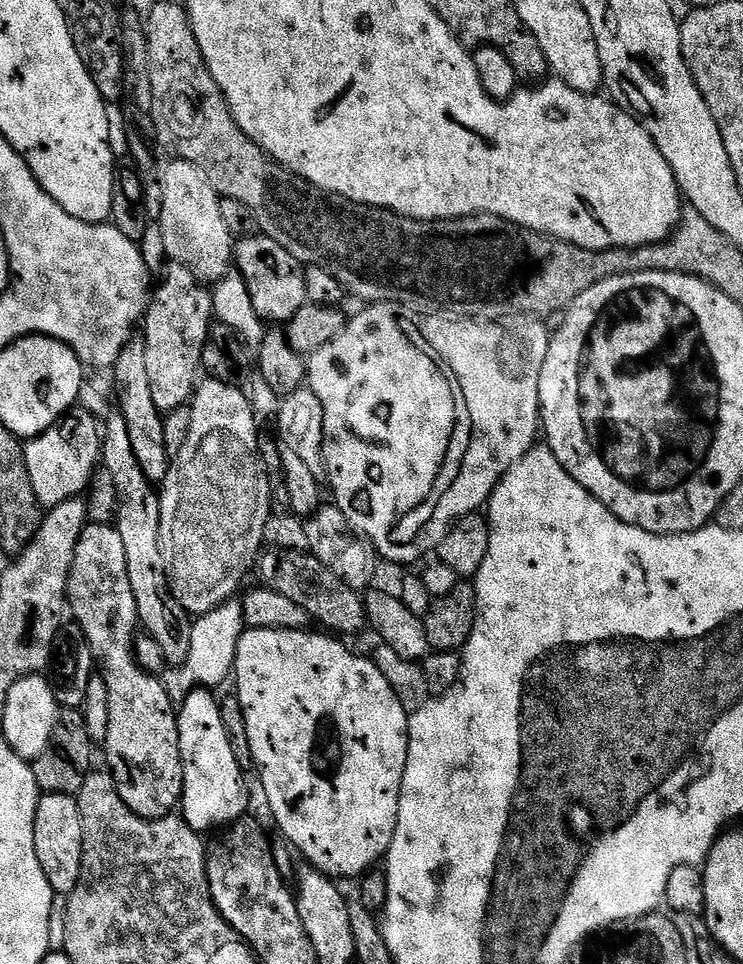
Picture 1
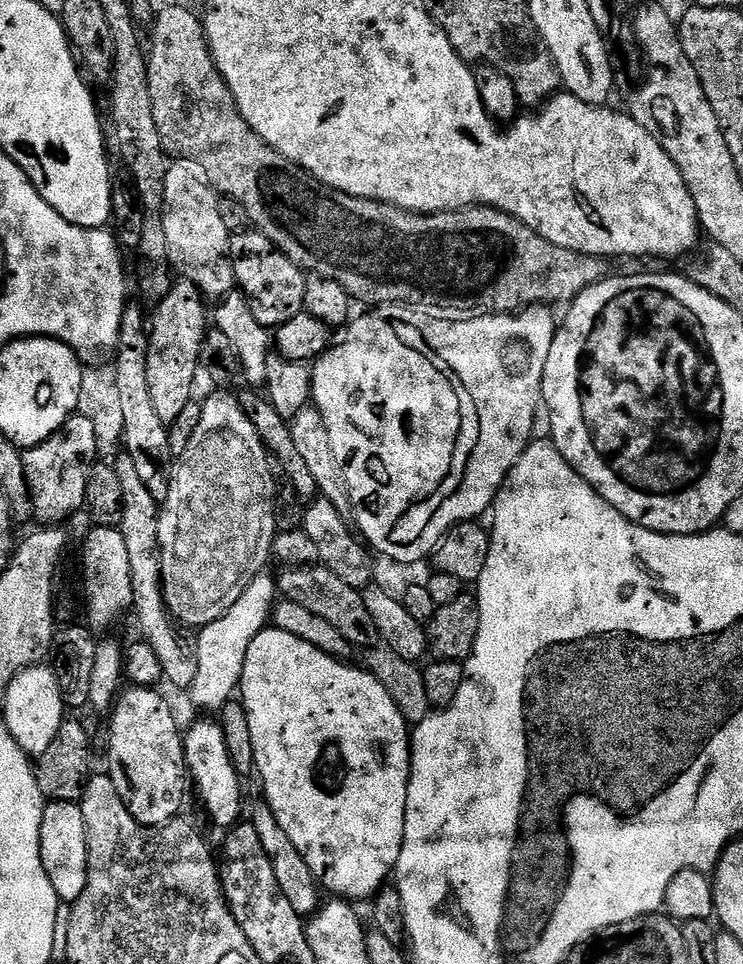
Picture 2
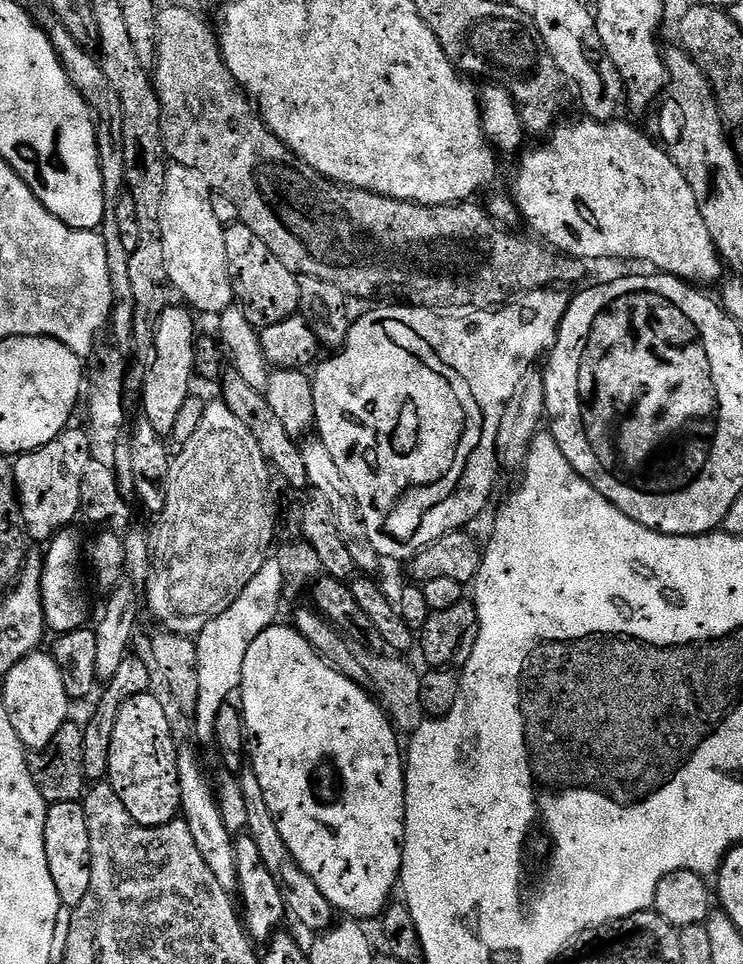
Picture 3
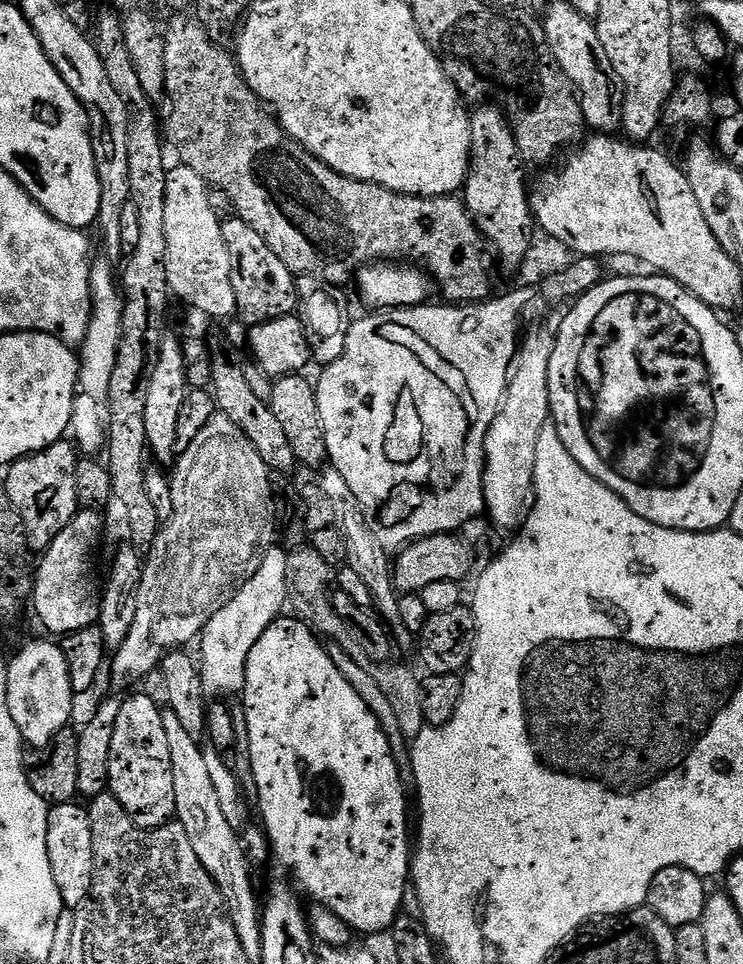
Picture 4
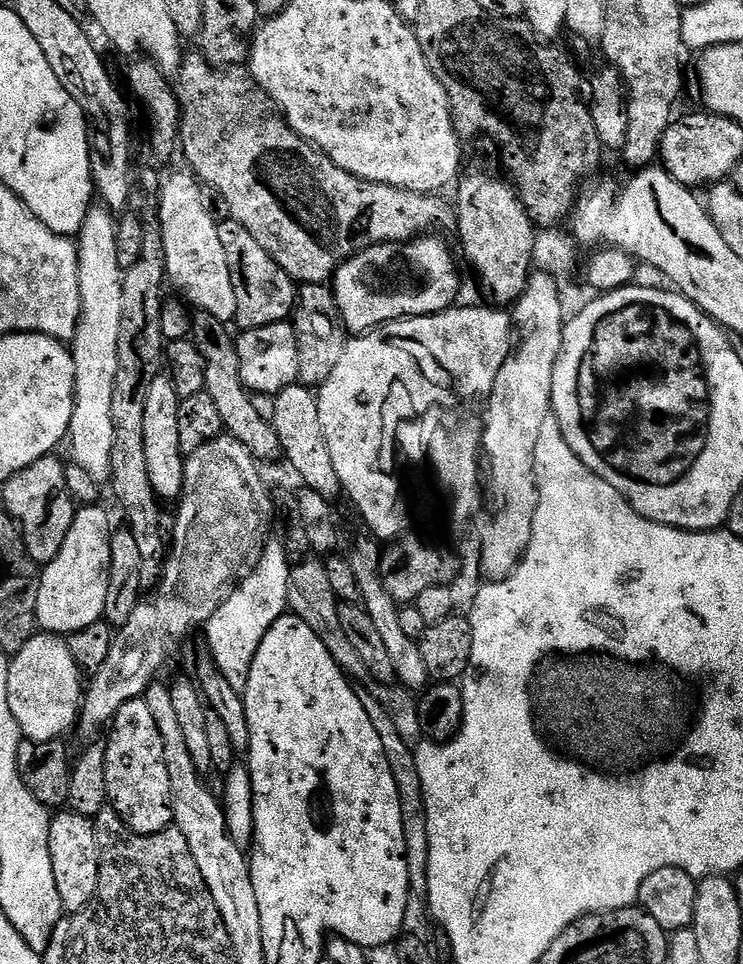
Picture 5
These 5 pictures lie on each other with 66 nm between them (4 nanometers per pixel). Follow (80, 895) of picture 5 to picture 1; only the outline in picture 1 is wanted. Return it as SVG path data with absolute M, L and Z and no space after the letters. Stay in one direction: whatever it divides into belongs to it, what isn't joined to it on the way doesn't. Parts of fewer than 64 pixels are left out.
M53 792L41 795L34 814L34 850L53 893L66 898L78 886L82 874L82 814L75 796Z

